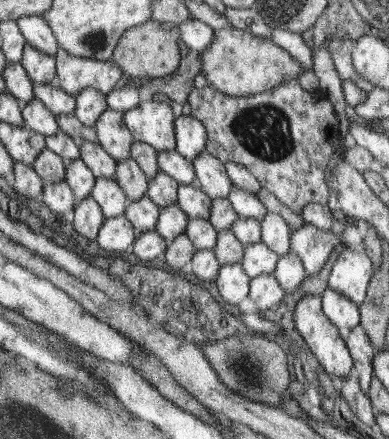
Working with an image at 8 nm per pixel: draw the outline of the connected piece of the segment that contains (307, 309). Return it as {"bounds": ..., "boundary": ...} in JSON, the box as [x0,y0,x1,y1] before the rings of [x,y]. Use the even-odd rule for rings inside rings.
{"bounds":[294,294,353,379],"boundary":[[[305,294],[295,304],[294,325],[329,377],[334,375],[343,379],[343,377],[351,375],[353,361],[351,361],[351,355],[349,355],[349,345],[346,344],[346,340],[338,331],[338,327],[331,323],[331,319],[322,310],[322,298],[320,296]]]}

